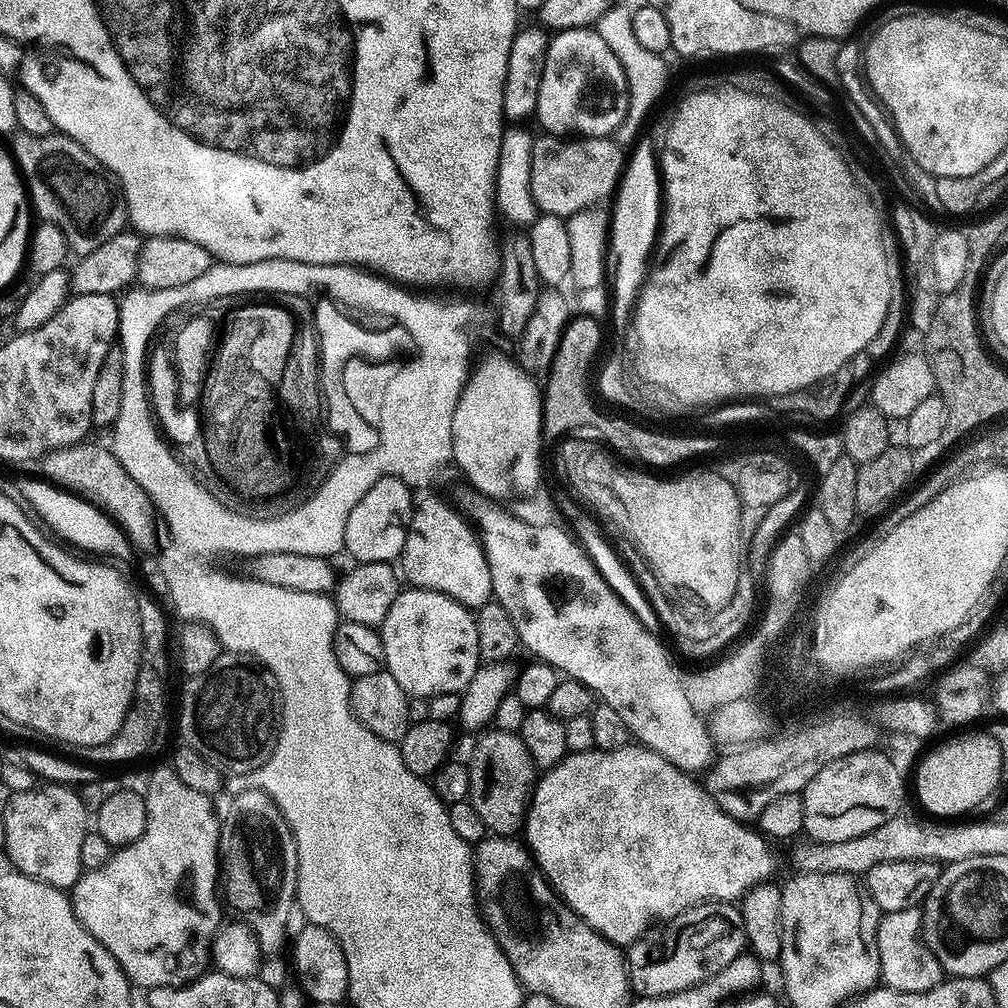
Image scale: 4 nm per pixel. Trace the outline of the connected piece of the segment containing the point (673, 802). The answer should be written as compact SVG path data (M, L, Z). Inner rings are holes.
M635 747L573 752L558 766L547 769L532 789L522 829L539 871L548 877L560 897L595 932L601 932L611 944L621 946L635 944L653 926L673 920L679 912L697 904L739 901L753 885L767 881L772 872L769 841L759 831L751 832L747 823L726 815L706 789L691 780L689 773L649 748ZM560 806L570 806L564 808L562 828ZM574 812L584 812L582 840L578 840L580 832L574 828L574 822L568 822L574 820ZM632 820L640 820L640 832L634 832L634 854L628 838Z

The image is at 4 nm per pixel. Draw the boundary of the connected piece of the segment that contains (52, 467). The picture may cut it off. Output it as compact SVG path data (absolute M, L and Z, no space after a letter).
M88 443L71 444L44 453L38 460L39 475L55 484L57 488L79 496L81 500L88 501L106 513L128 537L129 544L134 542L146 544L152 538L152 523L158 519L155 504L146 494L146 490L142 490L142 486L138 486L138 482L130 478L130 474L126 474L122 462L118 462L116 453L111 447L104 445L103 448L100 444Z

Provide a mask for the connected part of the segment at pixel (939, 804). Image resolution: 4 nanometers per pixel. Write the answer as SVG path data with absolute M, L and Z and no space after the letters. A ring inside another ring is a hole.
M986 730L970 731L949 735L949 740L942 741L937 748L928 748L915 765L916 796L928 811L925 813L933 817L963 817L963 812L978 807L996 787L1001 787L1002 754L998 754L998 742Z

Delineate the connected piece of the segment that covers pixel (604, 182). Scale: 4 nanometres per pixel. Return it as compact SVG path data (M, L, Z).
M540 134L533 139L532 142L532 161L530 162L530 186L529 190L532 192L532 200L536 203L537 209L541 213L547 214L549 216L558 216L561 218L569 218L575 215L577 212L583 212L585 210L591 209L593 206L599 205L599 200L604 200L613 195L617 191L618 181L621 179L622 173L624 171L626 156L622 151L621 145L617 144L615 139L612 138L561 138L551 134Z

